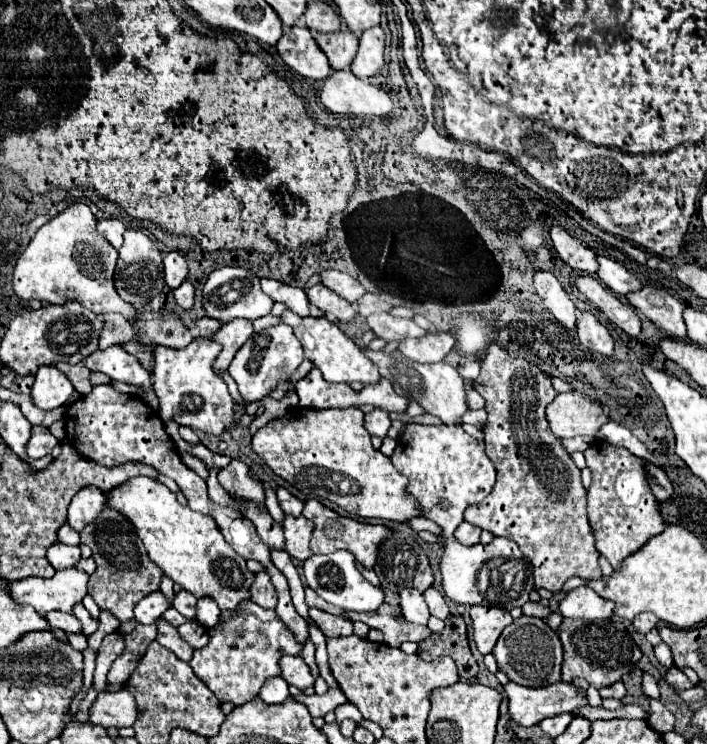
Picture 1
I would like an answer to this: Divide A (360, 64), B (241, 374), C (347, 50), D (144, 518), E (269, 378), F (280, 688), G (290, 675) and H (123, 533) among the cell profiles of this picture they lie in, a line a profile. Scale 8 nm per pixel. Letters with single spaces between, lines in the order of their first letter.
A
B E
C
D
F
G
H

